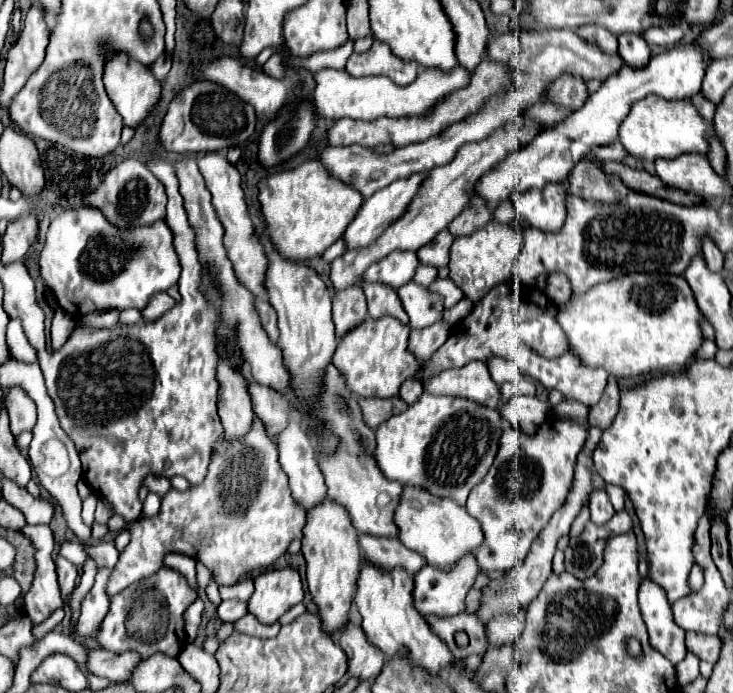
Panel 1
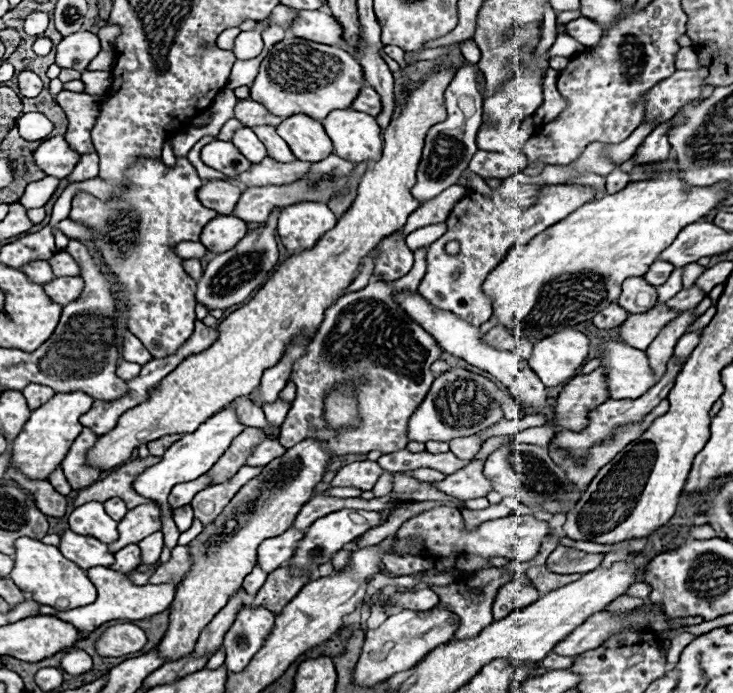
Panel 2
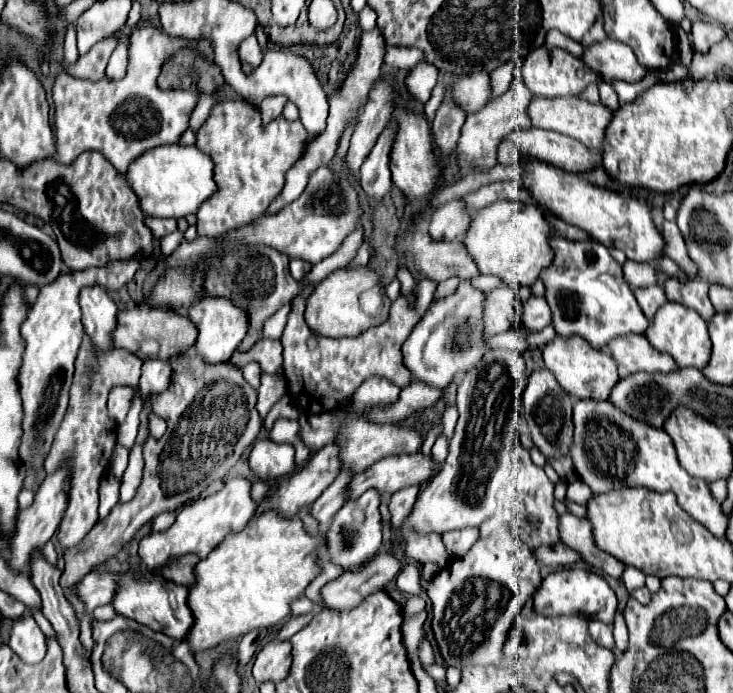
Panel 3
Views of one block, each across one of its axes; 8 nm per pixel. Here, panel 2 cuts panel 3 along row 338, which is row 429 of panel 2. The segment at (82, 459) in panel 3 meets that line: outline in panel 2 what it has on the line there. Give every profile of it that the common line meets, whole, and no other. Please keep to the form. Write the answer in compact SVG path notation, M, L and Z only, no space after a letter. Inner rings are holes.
M84 427L80 432L80 436L74 440L68 456L62 460L62 472L68 478L68 484L72 486L72 490L80 490L90 486L92 482L96 482L102 474L102 468L94 468L90 464L86 464L86 454L88 448L92 448L96 444L98 436Z

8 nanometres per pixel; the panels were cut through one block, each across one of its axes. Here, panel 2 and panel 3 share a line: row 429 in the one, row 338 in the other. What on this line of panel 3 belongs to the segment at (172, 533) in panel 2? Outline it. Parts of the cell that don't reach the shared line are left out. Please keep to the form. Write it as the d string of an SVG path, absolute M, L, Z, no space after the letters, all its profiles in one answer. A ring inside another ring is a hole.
M204 296L192 304L192 308L188 310L188 318L198 326L198 340L196 340L198 354L200 358L204 358L204 362L210 364L228 362L232 352L248 334L248 312L230 302L230 298Z

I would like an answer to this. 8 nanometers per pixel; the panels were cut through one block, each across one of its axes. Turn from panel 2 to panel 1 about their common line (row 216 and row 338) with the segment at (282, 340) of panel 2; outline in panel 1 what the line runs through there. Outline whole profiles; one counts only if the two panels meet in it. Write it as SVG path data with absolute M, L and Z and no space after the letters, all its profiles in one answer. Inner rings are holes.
M366 318L338 342L332 362L346 378L346 386L352 396L390 398L398 394L400 384L408 380L420 366L420 362L408 354L408 332L410 328L394 318Z

